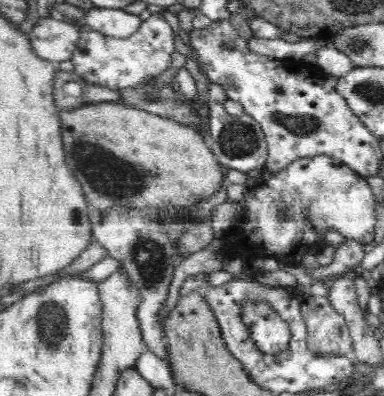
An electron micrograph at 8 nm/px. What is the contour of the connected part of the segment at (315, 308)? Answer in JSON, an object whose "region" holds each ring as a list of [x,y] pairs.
{"region":[[[296,294],[308,329],[308,350],[320,355],[351,355],[353,340],[346,319],[336,312],[327,296]]]}

